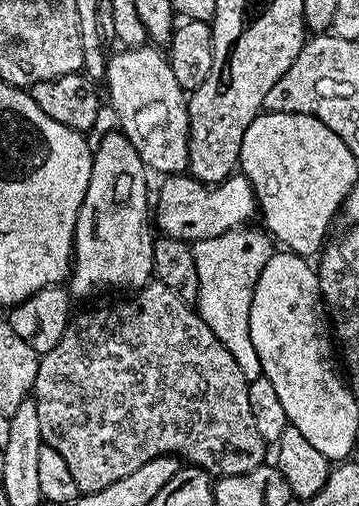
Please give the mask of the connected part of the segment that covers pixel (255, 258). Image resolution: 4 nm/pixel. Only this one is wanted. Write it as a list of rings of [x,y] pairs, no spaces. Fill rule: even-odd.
[[[235,227],[217,237],[203,238],[192,243],[199,284],[196,307],[249,382],[262,375],[260,357],[257,356],[249,332],[249,312],[260,272],[275,252],[272,237],[264,229],[253,227]]]

